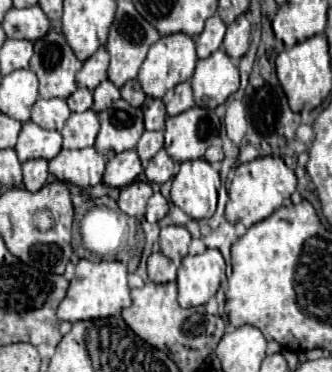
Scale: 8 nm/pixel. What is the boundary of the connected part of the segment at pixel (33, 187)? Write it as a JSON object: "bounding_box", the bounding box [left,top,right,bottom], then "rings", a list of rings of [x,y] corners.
{"bounding_box":[23,160,47,192],"rings":[[[27,160],[23,162],[23,184],[29,192],[37,192],[47,182],[47,160]]]}

